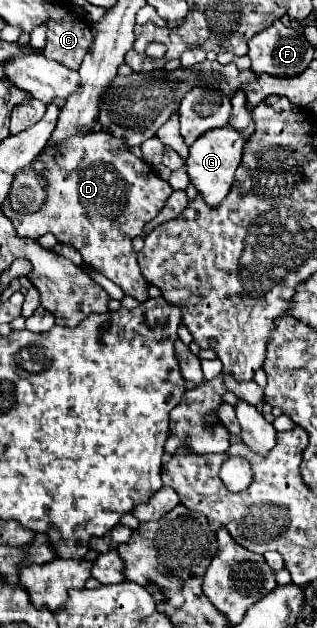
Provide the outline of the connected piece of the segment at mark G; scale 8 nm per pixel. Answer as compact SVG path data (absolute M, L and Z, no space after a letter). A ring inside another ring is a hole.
M225 125L225 127L217 129L217 131L207 131L205 135L201 135L201 139L197 139L189 147L187 173L189 173L191 183L203 195L207 205L217 207L225 199L225 195L229 193L229 189L233 185L235 169L241 163L241 153L243 153L245 143L247 143L247 139L243 135L239 135L239 131L235 131L231 125Z

